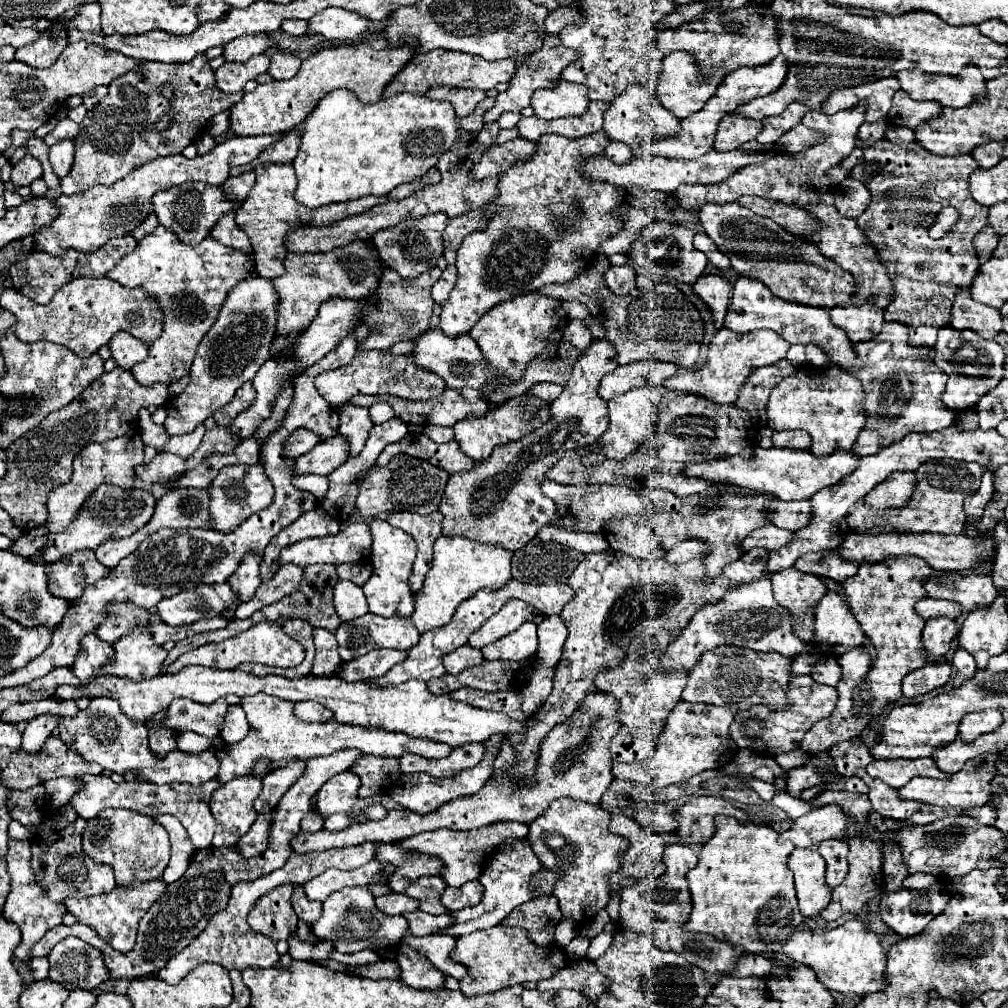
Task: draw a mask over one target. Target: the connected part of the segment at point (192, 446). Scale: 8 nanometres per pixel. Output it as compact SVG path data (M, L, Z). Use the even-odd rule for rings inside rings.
M197 427L193 433L189 435L179 435L179 437L171 437L169 443L163 447L165 453L175 453L175 455L181 455L181 457L189 457L193 455L193 451L199 447L201 439L205 435L205 427Z

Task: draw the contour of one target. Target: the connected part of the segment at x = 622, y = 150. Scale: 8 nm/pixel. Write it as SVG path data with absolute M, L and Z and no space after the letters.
M611 139L609 145L607 145L607 149L605 149L605 155L607 155L609 159L613 159L613 163L629 163L629 161L631 161L629 151L631 151L631 149L629 149L625 143L619 143L619 141Z

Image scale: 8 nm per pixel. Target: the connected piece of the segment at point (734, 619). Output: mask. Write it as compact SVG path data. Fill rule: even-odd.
M761 579L755 583L749 583L747 587L729 591L721 603L703 607L693 619L691 625L667 647L665 655L659 659L661 665L655 667L655 671L685 671L689 673L699 661L705 651L717 649L721 645L737 645L747 647L761 653L781 653L789 659L795 659L803 649L805 643L801 643L791 633L791 615L785 607L779 607L773 599L771 581Z

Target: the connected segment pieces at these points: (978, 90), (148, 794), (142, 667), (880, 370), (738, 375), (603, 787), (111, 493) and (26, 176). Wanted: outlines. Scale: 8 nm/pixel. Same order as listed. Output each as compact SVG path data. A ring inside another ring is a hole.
M965 67L961 75L931 75L917 69L905 69L895 75L901 89L917 101L937 101L943 107L967 107L985 97L985 79L977 67Z
M77 775L75 777L81 783L81 789L71 797L71 805L77 811L79 817L83 819L93 819L95 815L99 815L99 811L107 809L107 807L123 807L123 809L131 809L143 815L153 813L155 815L175 815L181 825L185 827L185 831L189 833L191 843L197 849L207 849L211 847L211 839L215 833L215 819L209 811L209 799L213 795L213 791L219 787L217 779L211 779L199 787L187 785L187 783L171 783L171 785L153 785L147 781L123 781L123 783L115 783L105 775Z
M145 625L127 631L113 643L113 649L113 663L109 663L109 667L103 667L97 677L115 675L133 681L151 679L161 673L161 665L167 657L167 651L155 643L153 635L149 635L149 627Z
M873 341L855 345L857 357L865 363L863 371L857 371L855 377L863 383L865 389L865 409L869 411L867 423L855 443L857 455L873 455L879 449L901 441L909 433L931 433L937 429L945 429L953 425L955 413L947 409L941 401L941 395L945 391L947 375L943 371L933 371L929 367L927 371L905 371L905 361L887 361L887 355L877 355L875 349L883 349L881 345L875 345ZM859 351L869 351L867 355L861 355Z
M723 327L721 331L715 333L715 337L709 343L707 361L703 363L703 367L675 375L667 379L663 387L667 391L701 395L713 403L735 403L749 375L759 367L779 363L781 359L785 359L787 351L789 351L789 343L785 343L785 339L781 339L775 331L763 329L763 331L751 331L751 333L735 333Z
M595 693L587 695L581 711L577 711L569 723L563 723L555 727L545 741L541 743L541 753L537 761L537 783L533 785L523 785L523 787L513 787L503 783L503 775L511 769L515 761L515 751L505 739L501 745L501 751L497 755L497 761L493 765L493 777L485 783L485 787L471 797L459 797L453 799L439 809L431 811L429 815L413 815L411 811L405 809L389 809L385 819L377 823L361 823L361 825L349 825L343 831L327 831L321 829L317 833L305 833L299 831L297 839L293 839L293 853L305 855L313 851L327 851L335 847L351 847L367 841L379 841L379 843L395 843L403 841L407 837L419 835L423 831L435 831L435 829L459 829L459 831L469 831L469 829L479 829L489 823L499 823L499 821L521 821L521 823L531 823L537 819L555 799L569 797L585 803L599 803L601 795L607 791L607 787L613 781L611 775L611 753L609 753L609 741L617 733L619 723L615 719L617 713L617 701L609 693Z
M101 485L97 487L97 491L93 491L93 495L89 495L85 505L81 507L81 513L77 513L77 519L65 531L49 533L47 543L43 545L43 549L39 549L31 557L31 561L37 565L57 563L59 559L63 559L65 555L71 555L73 551L83 551L83 549L95 551L107 539L129 537L137 529L149 523L149 519L153 517L155 505L157 505L157 499L145 489L135 489L135 487L123 489L123 487L113 487L113 485Z
M25 155L17 165L13 165L13 171L11 171L11 183L17 185L17 187L23 187L23 185L31 185L35 179L39 179L43 173L41 169L41 163L31 157L31 155Z

